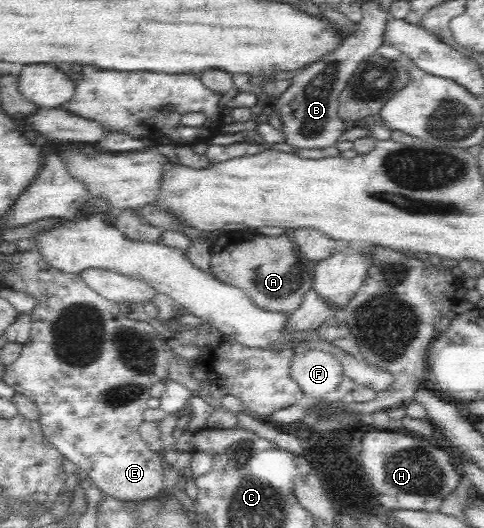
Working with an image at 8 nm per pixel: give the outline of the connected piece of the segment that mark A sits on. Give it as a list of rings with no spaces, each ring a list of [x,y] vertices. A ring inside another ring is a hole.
[[[284,233],[228,243],[222,251],[212,251],[209,273],[219,281],[244,291],[257,307],[286,314],[298,309],[304,296],[314,287],[313,264],[306,262],[297,245]]]

